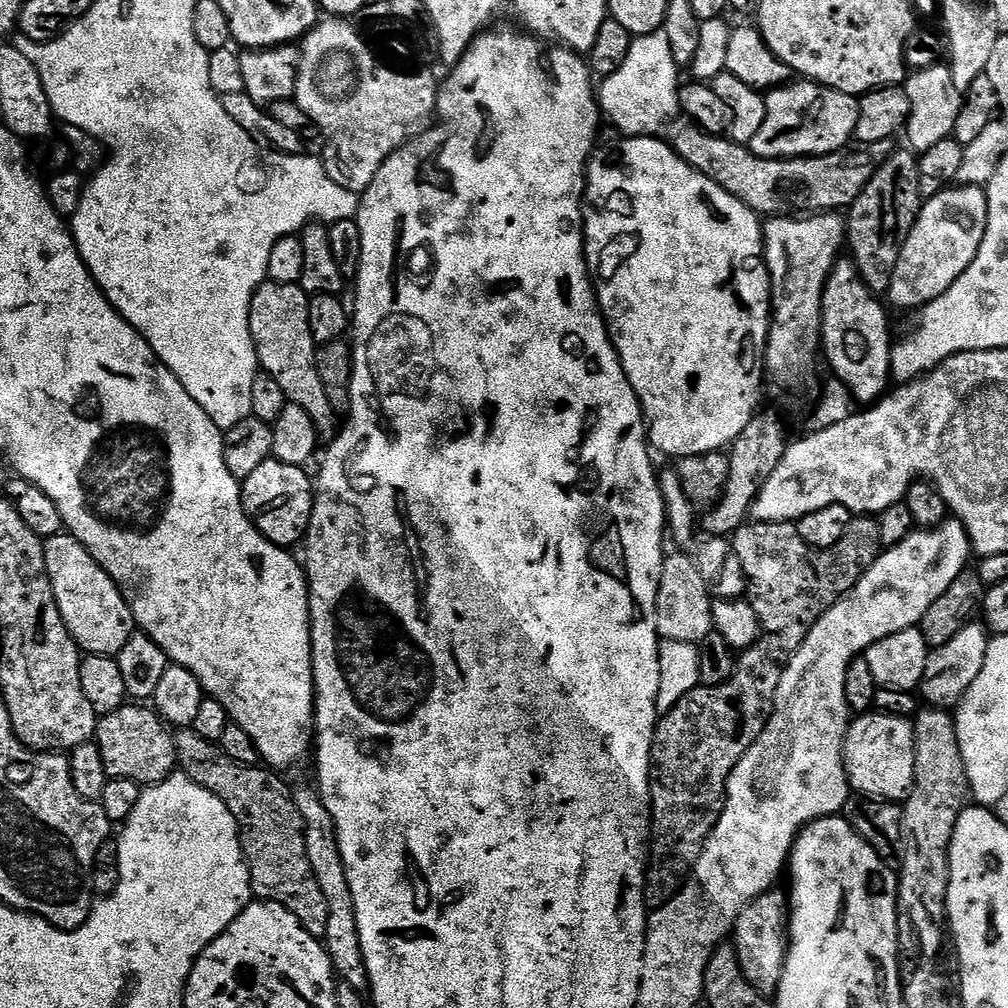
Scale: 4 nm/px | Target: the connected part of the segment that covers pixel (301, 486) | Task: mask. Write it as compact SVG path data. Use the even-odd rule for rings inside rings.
M269 458L242 482L240 497L245 514L267 540L280 548L291 549L292 544L299 545L308 534L308 524L312 520L314 480L304 471L301 465Z

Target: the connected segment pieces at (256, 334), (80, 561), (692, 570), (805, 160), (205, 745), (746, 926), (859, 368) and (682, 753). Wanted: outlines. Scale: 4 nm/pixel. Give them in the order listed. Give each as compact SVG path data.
M265 282L252 295L250 306L250 334L254 338L256 357L265 374L274 378L282 388L287 403L302 406L314 422L317 437L321 441L335 440L338 431L338 413L326 398L326 389L318 379L316 365L317 342L312 337L308 321L310 297L299 284L274 284Z
M67 534L45 539L44 557L46 574L52 583L62 622L66 622L77 648L90 656L119 657L122 646L126 646L134 635L134 621L130 606L110 574L102 570L100 563L88 553L82 542Z
M669 553L663 562L655 602L655 622L661 639L699 644L712 632L713 599L691 555Z
M686 126L674 139L677 154L691 168L706 174L706 178L722 186L722 190L734 194L738 202L764 218L839 213L851 208L876 169L886 157L897 151L896 143L895 139L883 140L863 146L849 146L821 156L788 156L784 160L771 160L754 155L751 147L735 144L727 135L712 135L697 126Z
M181 728L175 733L176 763L179 771L198 786L210 790L230 810L240 828L240 845L244 851L244 860L248 863L248 873L252 883L252 894L257 901L270 900L273 904L281 904L304 929L317 938L326 934L326 918L328 907L326 897L322 895L322 886L318 886L318 878L314 878L314 870L310 870L310 858L306 858L306 842L304 841L304 823L302 814L298 814L298 806L292 797L293 789L283 780L283 775L254 764L239 764L234 758L227 756L219 743L202 738L191 728Z
M773 890L754 898L738 914L736 926L730 933L731 943L736 949L738 966L742 966L742 974L758 994L775 997L776 988L782 978L782 970L788 953L788 913L790 896L787 891Z
M851 259L837 260L823 288L822 352L826 354L833 377L847 389L853 401L862 406L881 399L891 381L892 337L886 312L877 300L862 282Z
M857 515L846 530L846 534L842 538L842 542L838 542L829 548L812 548L806 542L802 542L802 534L798 534L795 523L786 524L762 524L759 522L744 523L737 532L732 533L730 537L732 551L735 552L738 562L744 571L746 581L746 600L752 604L754 612L760 623L760 631L762 633L762 645L747 648L739 653L738 659L735 661L735 668L732 676L729 677L724 684L716 685L713 688L698 687L690 690L690 694L686 694L686 698L682 698L682 702L678 702L670 711L663 713L659 717L656 725L656 733L652 739L652 757L650 758L650 774L648 781L650 782L650 794L652 795L652 822L650 825L650 851L646 856L646 887L644 889L644 907L648 910L655 910L664 905L667 900L671 900L681 888L684 887L689 879L692 867L698 862L698 858L702 854L704 844L708 840L709 834L712 833L712 827L718 822L720 812L724 809L724 801L726 799L726 785L730 774L734 770L734 766L738 766L738 762L742 758L742 754L746 754L746 750L750 750L750 746L754 746L754 742L758 738L758 734L762 734L762 730L766 726L766 722L772 713L774 706L774 698L778 690L778 682L784 673L784 667L788 665L792 655L800 649L802 642L810 634L813 626L822 618L822 614L829 612L836 603L841 600L850 589L857 584L858 581L866 574L866 570L870 570L870 566L877 558L879 558L882 545L879 540L879 526L875 519L869 518L867 515Z

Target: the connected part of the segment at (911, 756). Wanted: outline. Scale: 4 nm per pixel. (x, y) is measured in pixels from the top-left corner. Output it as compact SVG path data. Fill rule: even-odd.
M875 710L860 714L849 723L844 739L844 769L853 793L874 796L878 800L903 802L914 782L914 762L916 761L916 726L909 717L891 716Z

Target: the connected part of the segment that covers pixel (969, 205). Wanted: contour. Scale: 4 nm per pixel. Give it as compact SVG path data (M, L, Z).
M962 184L944 189L937 196L923 201L918 218L910 234L900 247L894 278L886 296L896 308L923 309L942 298L974 262L978 246L986 234L988 221L988 193L975 184Z

